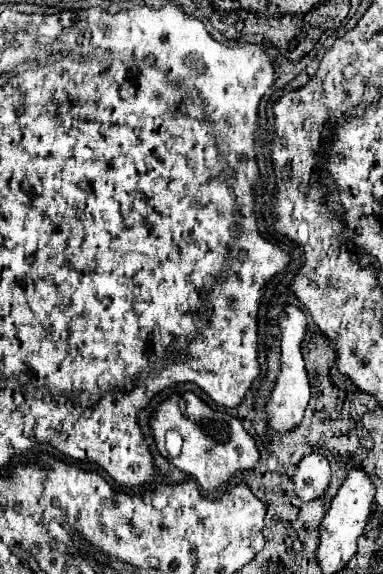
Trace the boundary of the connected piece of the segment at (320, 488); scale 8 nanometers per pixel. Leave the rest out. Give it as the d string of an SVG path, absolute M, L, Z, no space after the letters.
M319 452L307 454L295 468L295 494L305 502L323 498L329 488L329 482L331 466L329 460Z

